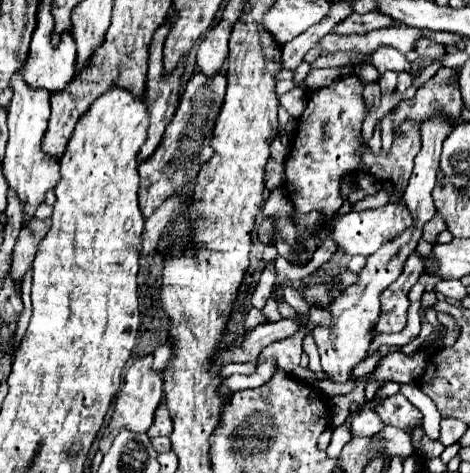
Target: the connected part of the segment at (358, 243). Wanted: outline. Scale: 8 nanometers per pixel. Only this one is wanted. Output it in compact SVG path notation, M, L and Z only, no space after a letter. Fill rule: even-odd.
M386 204L374 210L362 210L362 212L348 212L342 218L336 220L336 224L332 226L330 238L336 240L336 244L350 256L354 254L362 254L362 256L370 256L374 254L384 242L396 238L400 232L404 232L408 226L412 226L412 216L408 212L406 206L402 204Z

